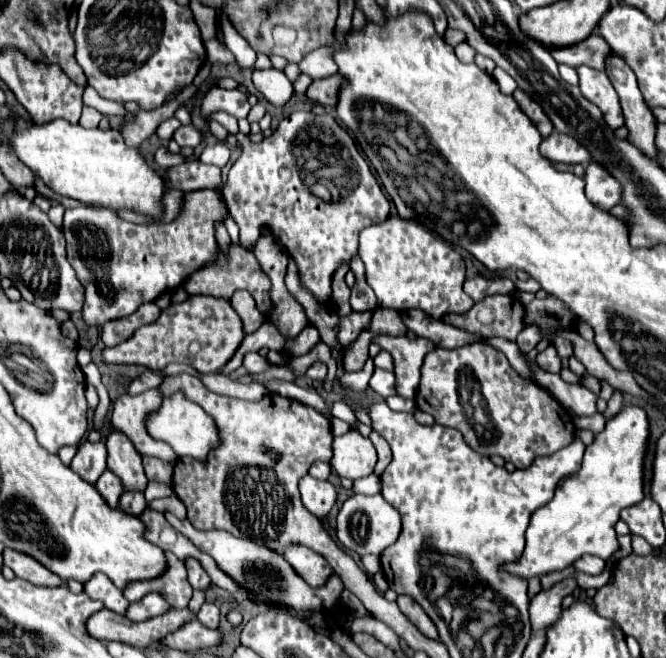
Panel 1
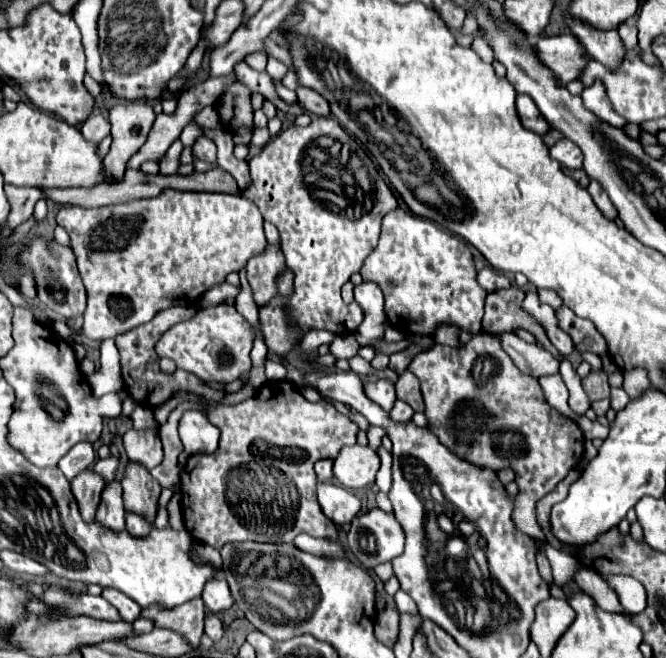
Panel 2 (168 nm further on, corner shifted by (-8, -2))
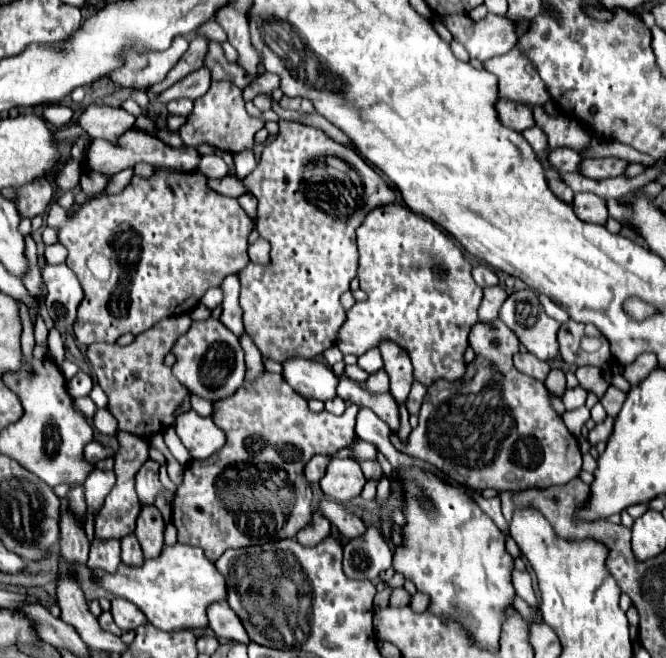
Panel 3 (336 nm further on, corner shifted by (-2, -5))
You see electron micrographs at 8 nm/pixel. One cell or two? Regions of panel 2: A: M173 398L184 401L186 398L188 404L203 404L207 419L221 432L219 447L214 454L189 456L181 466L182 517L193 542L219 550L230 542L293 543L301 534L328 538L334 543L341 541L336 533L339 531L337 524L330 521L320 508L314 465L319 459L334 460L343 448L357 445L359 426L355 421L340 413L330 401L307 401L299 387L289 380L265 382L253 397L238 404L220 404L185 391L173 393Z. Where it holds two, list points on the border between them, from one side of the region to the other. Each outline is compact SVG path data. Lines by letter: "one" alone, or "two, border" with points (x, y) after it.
A: one

